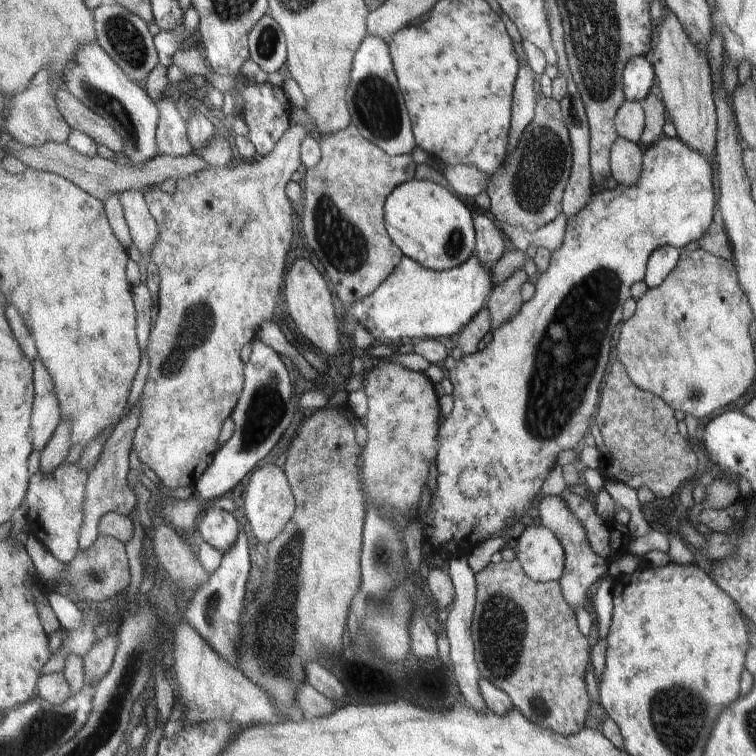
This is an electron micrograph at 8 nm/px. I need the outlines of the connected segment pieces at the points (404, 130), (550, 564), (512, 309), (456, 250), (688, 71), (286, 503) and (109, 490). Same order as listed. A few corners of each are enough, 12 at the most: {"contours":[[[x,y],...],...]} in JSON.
{"contours":[[[370,34],[348,100],[367,140],[412,155],[412,130],[388,42]],[[526,526],[514,543],[533,581],[559,581],[564,550],[546,526]],[[518,269],[491,292],[487,307],[495,330],[524,304],[529,276]],[[432,180],[389,198],[387,229],[435,271],[477,252],[472,210]],[[671,11],[649,62],[677,138],[714,162],[707,52]],[[262,465],[245,506],[253,532],[274,542],[294,518],[287,472]],[[139,404],[115,428],[90,475],[81,550],[102,516],[127,516],[140,498],[128,484]]]}

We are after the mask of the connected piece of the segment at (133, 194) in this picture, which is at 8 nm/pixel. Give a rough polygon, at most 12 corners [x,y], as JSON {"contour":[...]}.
{"contour":[[145,193],[121,196],[134,242],[150,259],[161,233]]}

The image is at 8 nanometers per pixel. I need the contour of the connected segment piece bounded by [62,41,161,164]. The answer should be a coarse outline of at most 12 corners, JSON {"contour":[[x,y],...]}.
{"contour":[[100,42],[63,85],[106,118],[134,164],[160,154],[161,112]]}

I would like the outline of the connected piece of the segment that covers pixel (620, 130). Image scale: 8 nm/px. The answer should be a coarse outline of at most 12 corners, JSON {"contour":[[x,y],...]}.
{"contour":[[625,100],[614,124],[618,137],[639,144],[645,128],[641,104]]}

